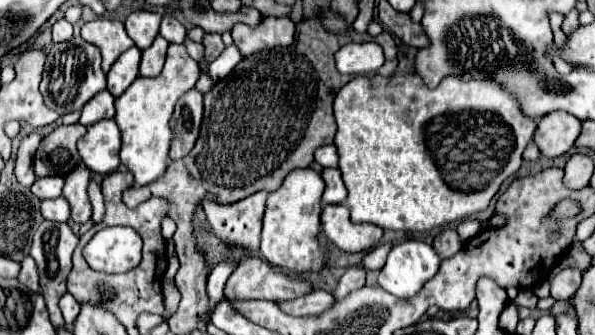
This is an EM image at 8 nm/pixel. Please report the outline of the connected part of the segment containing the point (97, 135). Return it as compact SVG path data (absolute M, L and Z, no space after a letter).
M102 120L78 140L82 162L98 174L110 174L120 166L120 130L114 120Z

